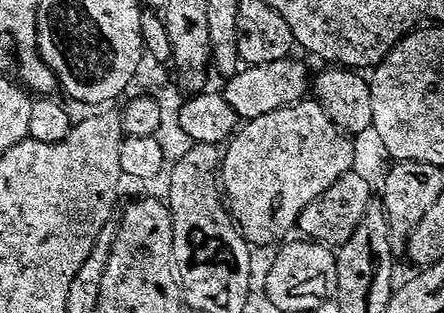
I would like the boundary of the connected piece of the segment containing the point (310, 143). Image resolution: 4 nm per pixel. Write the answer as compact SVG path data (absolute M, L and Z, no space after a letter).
M312 113L268 117L260 121L251 133L233 134L231 138L228 148L225 146L222 151L218 178L233 223L252 245L276 242L279 244L285 238L283 235L299 224L302 209L306 209L306 205L310 205L314 197L326 193L326 189L330 189L330 185L334 185L334 181L338 181L342 173L351 171L354 167L354 144L345 138L332 135L323 118Z

